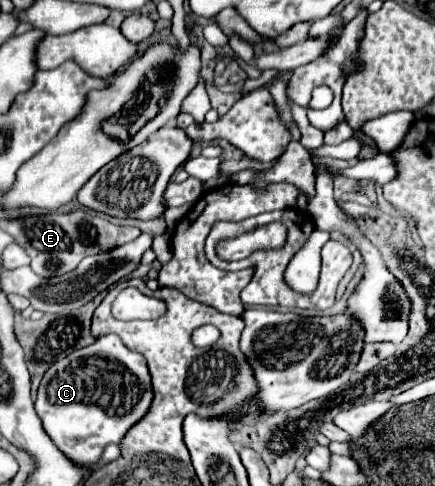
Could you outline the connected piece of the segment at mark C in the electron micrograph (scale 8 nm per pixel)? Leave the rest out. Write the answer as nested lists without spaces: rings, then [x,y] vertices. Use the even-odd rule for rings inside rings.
[[[108,334],[98,338],[94,344],[76,350],[74,354],[54,362],[42,378],[34,408],[42,420],[46,434],[70,460],[88,468],[96,468],[104,446],[122,440],[126,430],[138,418],[142,418],[142,414],[146,414],[150,406],[150,398],[152,398],[152,384],[150,384],[150,374],[144,356],[128,350],[118,336]]]

